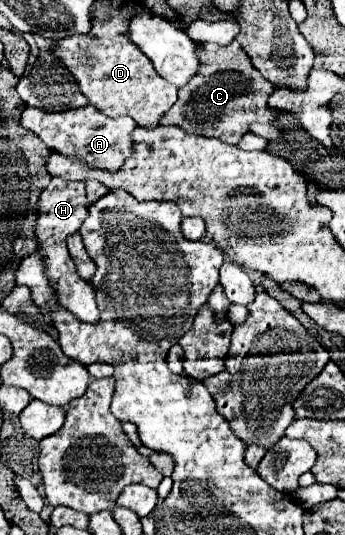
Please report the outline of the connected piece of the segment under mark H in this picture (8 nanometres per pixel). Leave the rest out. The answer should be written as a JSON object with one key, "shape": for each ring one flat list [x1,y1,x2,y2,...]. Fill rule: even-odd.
{"shape":[[51,178,49,186,41,192,37,202,39,222,37,222,37,238,39,238,39,254,45,258,47,272,51,278,51,286,57,294,61,306,73,312,83,322,97,322,99,310,95,306,95,294,87,282,77,276,77,268,73,258,67,252,67,236,77,232,87,216,87,198,85,198,85,182,69,182,61,178]]}

